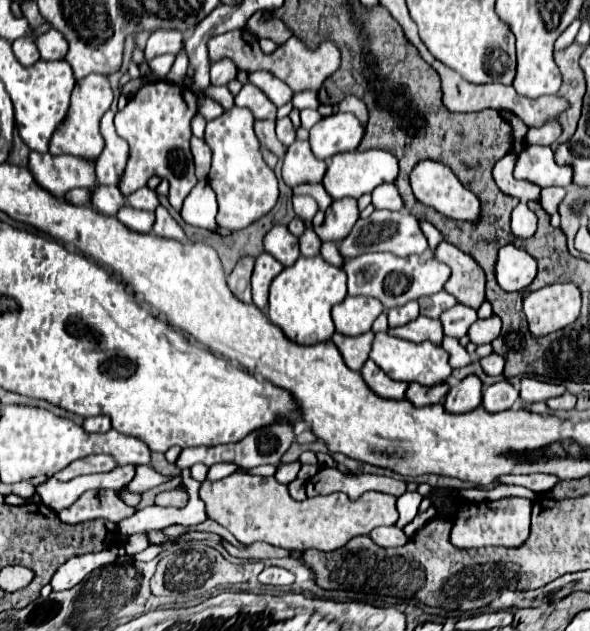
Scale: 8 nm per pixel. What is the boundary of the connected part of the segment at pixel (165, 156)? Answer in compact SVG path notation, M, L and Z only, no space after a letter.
M147 81L133 97L127 107L115 113L117 133L129 143L129 159L119 179L119 191L129 195L147 185L155 175L169 181L169 199L175 211L181 211L183 199L191 193L197 183L195 165L189 151L191 119L197 113L197 95L183 85L169 81Z

